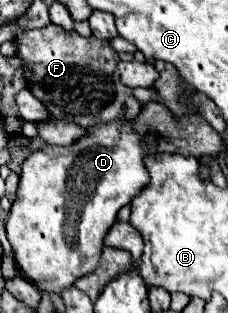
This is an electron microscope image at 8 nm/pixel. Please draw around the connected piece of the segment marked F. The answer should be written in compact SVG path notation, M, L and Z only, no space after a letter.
M48 24L46 28L40 28L40 30L28 30L20 34L16 42L18 42L18 56L22 58L22 68L30 84L30 92L48 108L50 116L74 120L84 128L94 124L104 124L106 120L118 120L118 118L132 120L138 116L142 104L134 98L132 88L120 82L120 76L116 70L116 64L120 58L112 50L110 42L98 40L94 36L84 38L78 32L74 30L66 32L62 26L56 26L56 24Z

